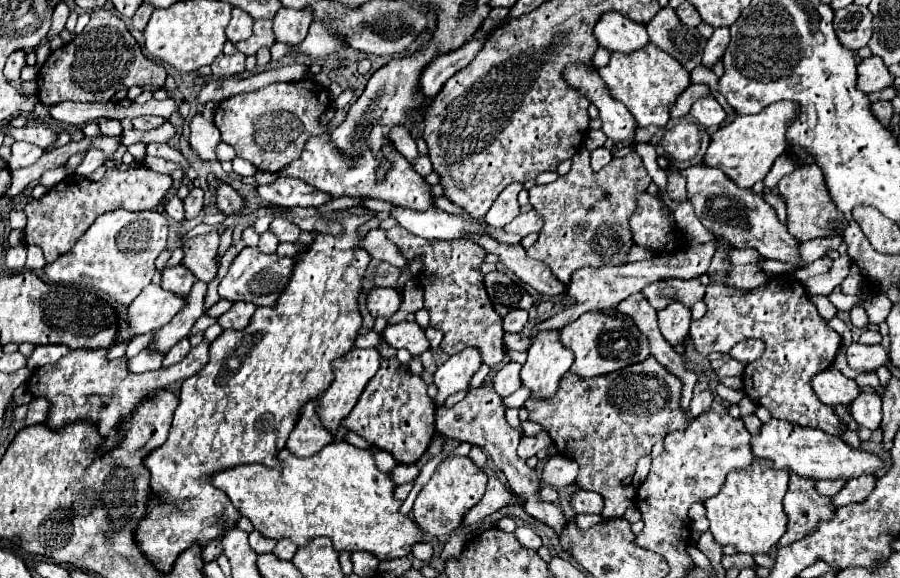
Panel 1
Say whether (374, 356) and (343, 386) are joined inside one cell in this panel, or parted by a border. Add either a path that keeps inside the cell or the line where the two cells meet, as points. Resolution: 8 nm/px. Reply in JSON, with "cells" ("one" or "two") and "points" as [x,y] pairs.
{"cells":"one","points":[[361,377]]}

